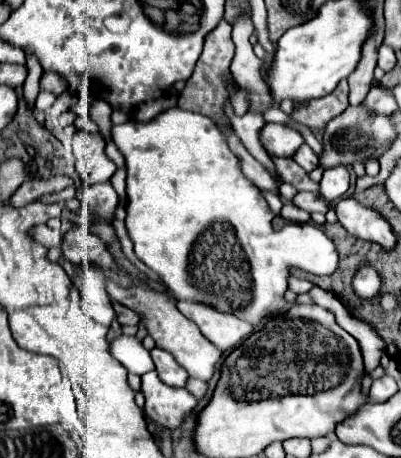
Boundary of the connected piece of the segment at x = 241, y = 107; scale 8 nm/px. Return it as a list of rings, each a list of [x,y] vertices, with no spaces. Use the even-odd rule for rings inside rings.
[[[242,89],[230,96],[230,102],[237,116],[243,116],[248,111],[247,94]]]

